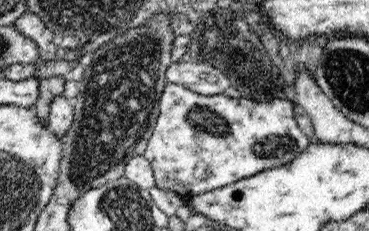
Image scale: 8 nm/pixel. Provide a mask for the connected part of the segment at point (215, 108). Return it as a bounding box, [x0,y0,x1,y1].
[143,81,306,198]

